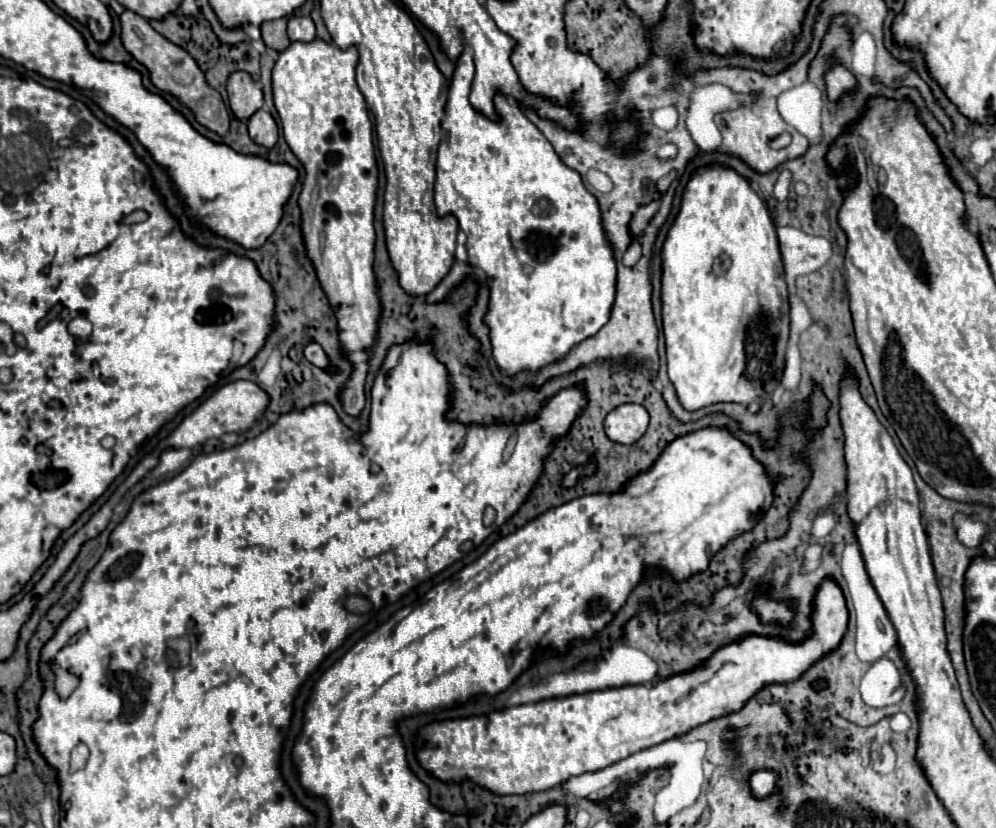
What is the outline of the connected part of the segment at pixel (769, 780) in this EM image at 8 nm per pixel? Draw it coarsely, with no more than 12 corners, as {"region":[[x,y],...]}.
{"region":[[756,771],[750,777],[756,797],[778,791],[774,771]]}

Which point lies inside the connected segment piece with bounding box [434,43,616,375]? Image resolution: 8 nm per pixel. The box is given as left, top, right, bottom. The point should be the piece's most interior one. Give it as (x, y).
(530, 224)

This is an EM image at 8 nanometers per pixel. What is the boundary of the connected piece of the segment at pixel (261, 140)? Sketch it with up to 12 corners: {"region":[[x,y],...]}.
{"region":[[258,109],[248,119],[250,137],[264,147],[278,141],[274,117]]}

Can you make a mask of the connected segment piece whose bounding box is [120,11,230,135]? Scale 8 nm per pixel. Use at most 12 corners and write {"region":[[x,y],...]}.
{"region":[[120,15],[122,45],[196,121],[228,133],[228,111],[196,61],[144,17]]}

